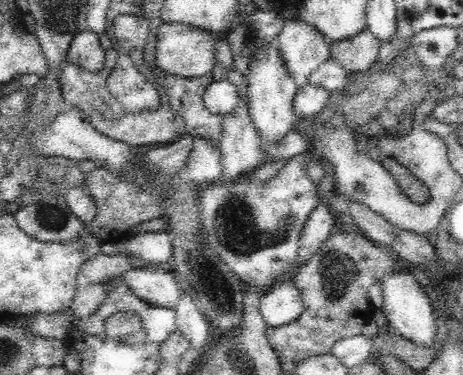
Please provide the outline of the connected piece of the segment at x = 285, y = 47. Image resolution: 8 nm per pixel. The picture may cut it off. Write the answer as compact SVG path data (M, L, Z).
M302 20L284 22L275 40L297 89L309 84L309 76L330 57L329 39Z

